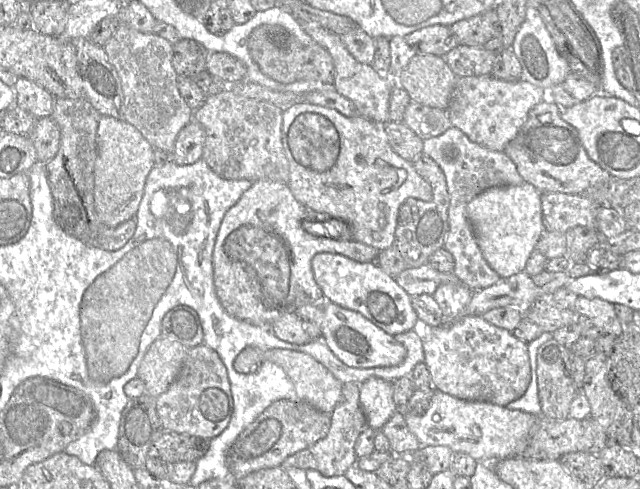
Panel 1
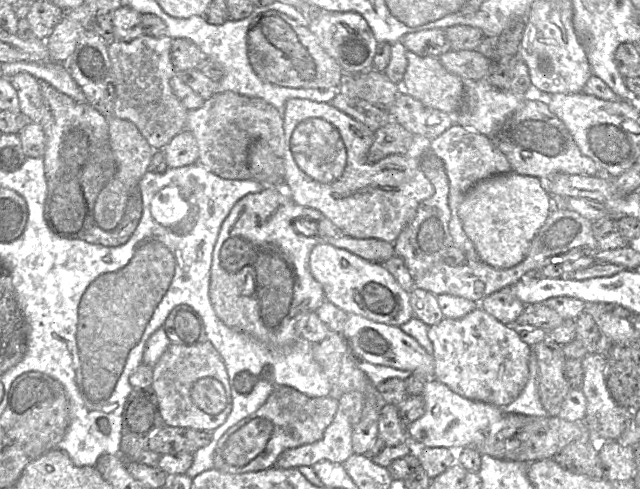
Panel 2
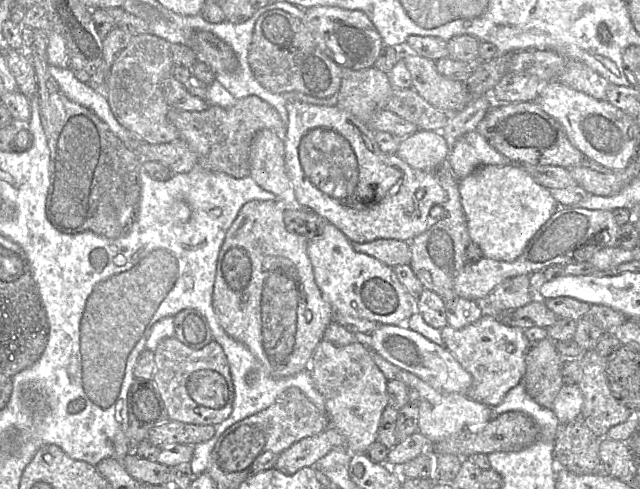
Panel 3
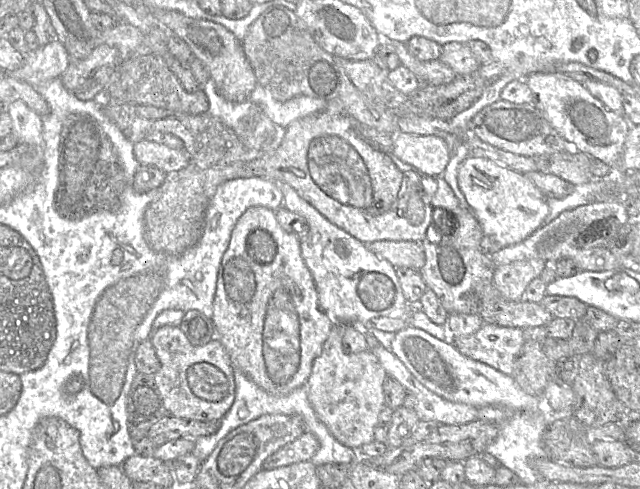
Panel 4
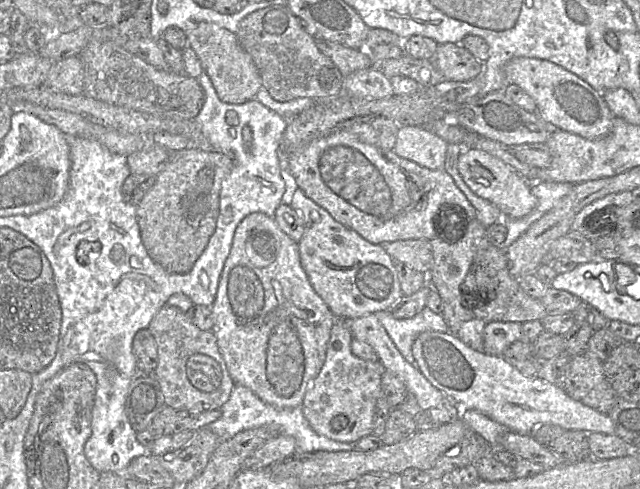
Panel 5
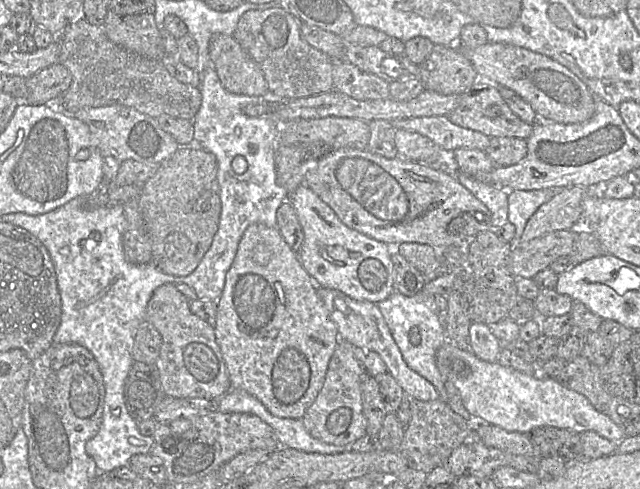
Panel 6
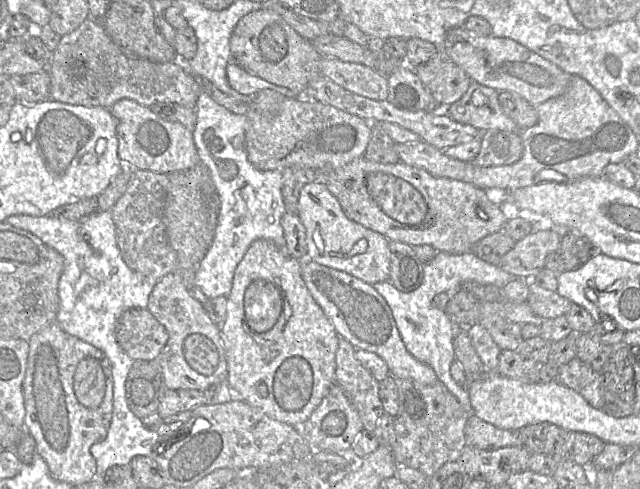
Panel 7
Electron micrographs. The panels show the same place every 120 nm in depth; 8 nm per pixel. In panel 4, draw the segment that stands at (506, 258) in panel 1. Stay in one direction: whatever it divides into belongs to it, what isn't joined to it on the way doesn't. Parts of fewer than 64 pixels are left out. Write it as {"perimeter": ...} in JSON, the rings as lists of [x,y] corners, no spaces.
{"perimeter":[[[469,155],[458,168],[458,186],[473,210],[483,234],[493,236],[502,247],[524,241],[545,224],[549,214],[547,197],[525,175],[489,158]]]}

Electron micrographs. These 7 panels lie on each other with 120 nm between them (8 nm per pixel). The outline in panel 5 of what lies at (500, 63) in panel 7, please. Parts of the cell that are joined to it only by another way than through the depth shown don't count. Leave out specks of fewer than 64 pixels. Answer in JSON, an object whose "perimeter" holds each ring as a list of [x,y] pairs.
{"perimeter":[[[516,57],[508,61],[504,67],[507,84],[515,84],[533,98],[537,105],[539,117],[546,123],[557,128],[579,135],[586,139],[598,139],[610,131],[614,115],[603,99],[603,93],[596,91],[576,74],[547,60]]]}

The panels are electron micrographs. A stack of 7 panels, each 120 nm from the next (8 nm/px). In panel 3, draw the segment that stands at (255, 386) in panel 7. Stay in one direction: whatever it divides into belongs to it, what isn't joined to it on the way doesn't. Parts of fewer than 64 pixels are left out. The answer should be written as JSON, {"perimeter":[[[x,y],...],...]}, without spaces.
{"perimeter":[[[252,200],[243,205],[221,246],[212,294],[213,309],[221,327],[245,345],[275,378],[310,371],[313,353],[335,315],[315,282],[307,251],[309,241],[316,237],[315,225],[308,237],[289,232],[284,224],[284,208],[278,200]]]}

